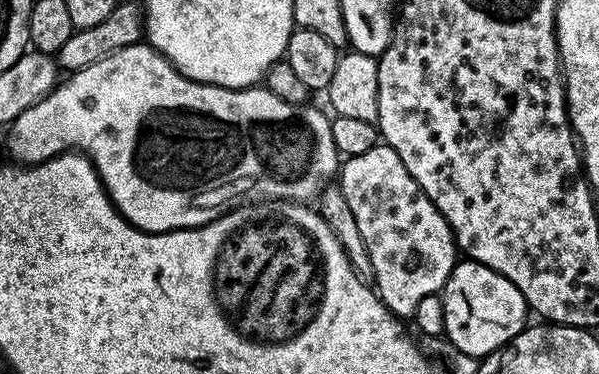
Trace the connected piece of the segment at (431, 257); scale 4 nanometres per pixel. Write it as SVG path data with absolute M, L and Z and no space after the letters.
M377 145L367 152L349 156L340 167L340 186L344 201L348 201L352 214L356 216L360 237L364 237L364 245L368 245L368 257L372 257L374 270L372 283L382 304L399 319L409 320L416 314L417 306L424 297L441 292L454 268L456 244L448 221L440 209L432 205L424 189L416 185L416 177L412 177L412 173L408 173L408 165L400 161L400 153L385 145Z

